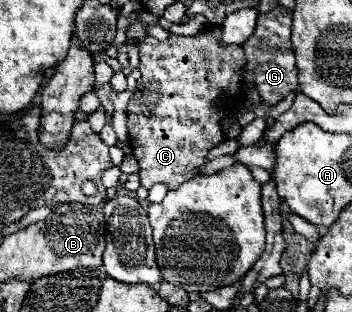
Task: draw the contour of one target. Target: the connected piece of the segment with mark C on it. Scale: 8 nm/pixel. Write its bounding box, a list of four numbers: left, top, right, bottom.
[128,26,246,188]

